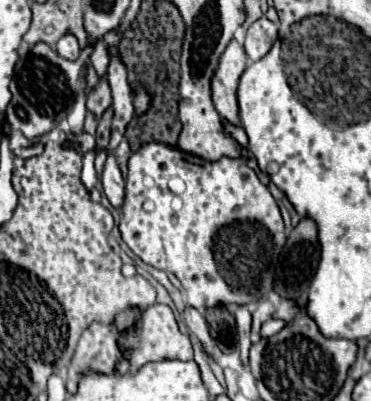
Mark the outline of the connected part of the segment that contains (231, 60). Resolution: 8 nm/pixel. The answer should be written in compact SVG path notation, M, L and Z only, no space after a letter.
M232 40L224 50L218 70L212 78L212 100L216 110L226 122L236 122L236 126L240 124L240 108L236 106L236 86L240 82L240 74L248 66L246 60L248 58L244 48L236 40Z

